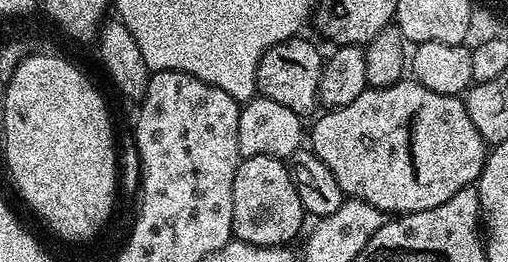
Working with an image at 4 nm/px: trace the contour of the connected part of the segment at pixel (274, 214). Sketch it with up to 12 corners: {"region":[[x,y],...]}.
{"region":[[283,159],[239,161],[237,241],[286,246],[304,211]]}

